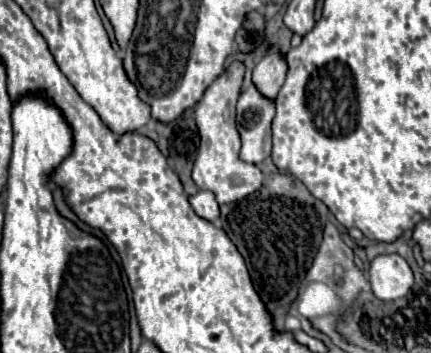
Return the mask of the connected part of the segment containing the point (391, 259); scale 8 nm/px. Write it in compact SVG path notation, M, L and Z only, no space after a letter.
M378 255L370 263L368 281L380 301L396 301L408 295L414 283L410 265L400 255Z

